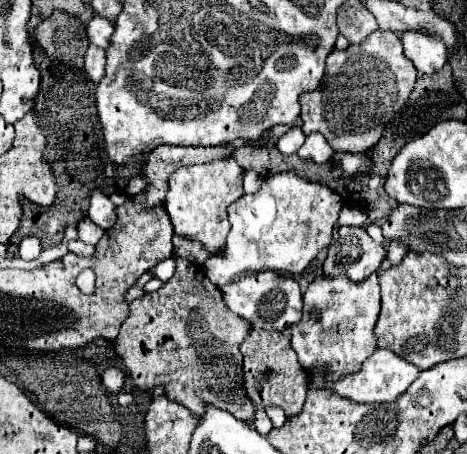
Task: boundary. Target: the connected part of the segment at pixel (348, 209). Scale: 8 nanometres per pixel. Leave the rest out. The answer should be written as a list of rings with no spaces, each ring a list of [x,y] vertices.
[[[343,206],[337,224],[345,224],[345,226],[363,226],[363,228],[365,228],[367,216],[365,216],[365,212],[363,212],[361,208],[357,208],[357,206]]]

